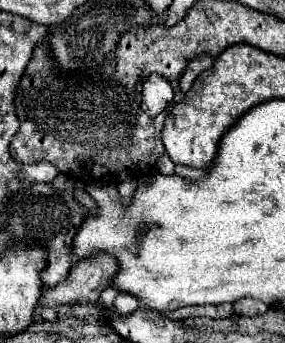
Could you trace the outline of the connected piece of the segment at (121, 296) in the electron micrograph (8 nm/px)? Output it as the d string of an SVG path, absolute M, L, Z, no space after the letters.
M118 293L116 301L114 301L114 307L116 307L118 311L122 311L122 313L132 313L134 309L140 307L140 301L138 301L138 297L134 297L132 293Z

